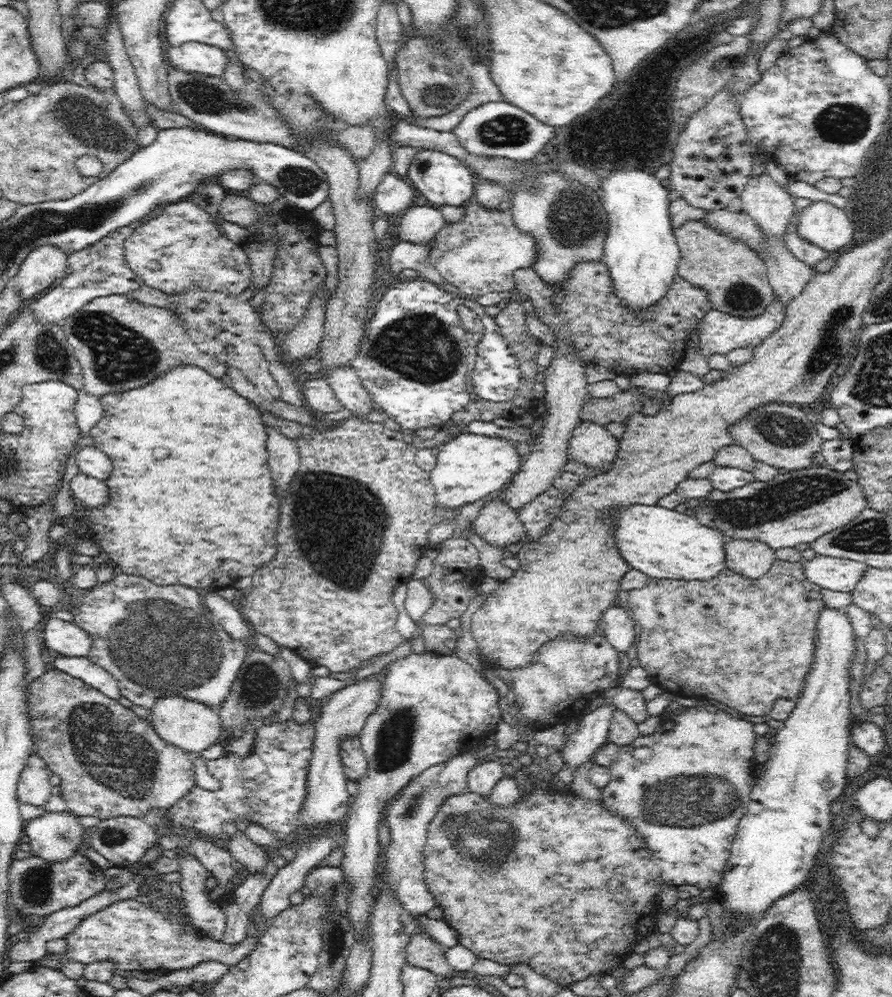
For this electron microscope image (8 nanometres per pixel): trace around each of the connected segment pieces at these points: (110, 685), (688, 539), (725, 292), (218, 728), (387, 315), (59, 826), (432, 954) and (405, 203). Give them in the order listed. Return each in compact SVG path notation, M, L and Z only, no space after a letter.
M88 657L56 658L55 667L74 678L83 680L88 686L99 689L108 698L118 700L121 697L119 682L104 668L92 663Z
M632 504L630 506L620 506L620 509L616 511L616 509L611 513L611 520L615 522L615 538L616 543L618 544L619 553L621 556L628 562L628 565L631 568L635 568L646 574L649 578L656 579L673 579L673 580L682 580L682 581L708 581L712 578L715 578L721 570L724 570L727 566L725 564L726 561L726 552L725 552L725 542L727 537L724 536L722 530L717 530L716 528L709 528L708 526L702 526L695 516L687 516L684 513L680 514L680 512L676 512L676 510L668 510L668 508L664 508L659 505L650 505L646 506L644 504Z
M688 220L673 230L681 257L677 275L708 293L712 310L742 319L760 316L776 296L767 277L765 262L742 240L728 238L701 220Z
M182 696L158 699L151 708L150 723L164 742L183 748L186 752L202 752L222 738L222 724L216 709Z
M408 279L395 284L395 287L382 290L373 304L376 313L366 323L366 333L362 337L358 354L350 365L375 402L375 407L398 422L402 428L415 431L418 428L441 428L452 422L453 414L466 408L470 402L470 394L466 389L466 356L469 353L462 321L457 312L460 304L466 305L478 317L486 316L482 305L474 299L447 292L435 283L418 279Z
M66 810L46 811L36 818L28 819L28 824L24 826L24 833L29 838L32 854L50 862L62 862L64 858L70 858L74 852L82 851L88 844L89 830L80 824L78 817L72 811Z
M427 932L412 936L408 942L406 960L408 964L430 970L435 975L450 976L454 971L446 960L444 947Z
M389 173L374 190L372 203L376 210L380 210L390 217L408 209L414 201L412 196L412 189L410 189L410 185L408 186L408 182Z

